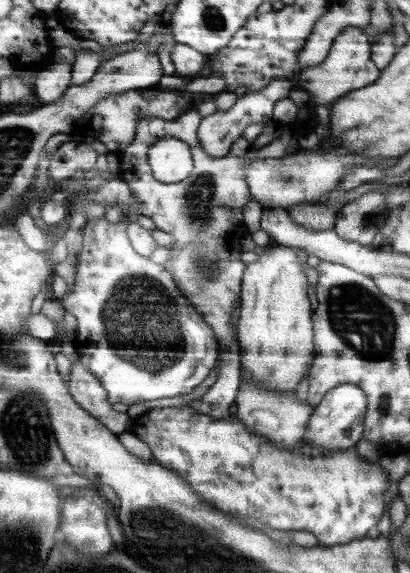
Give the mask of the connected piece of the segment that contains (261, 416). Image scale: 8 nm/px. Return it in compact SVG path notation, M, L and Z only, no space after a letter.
M243 383L239 389L241 387L243 387L243 393L239 393L239 399L235 399L237 406L237 411L234 411L235 416L243 421L243 425L247 425L247 429L251 429L251 433L261 435L263 439L273 443L277 449L281 451L295 449L297 441L302 440L302 437L306 435L307 424L310 423L315 407L311 407L306 400L299 400L296 393L293 395L289 393L281 395L277 391L267 393L265 389L257 389L251 383Z

